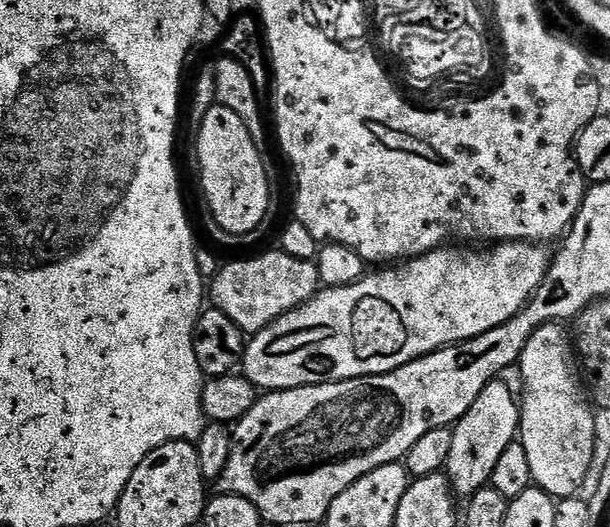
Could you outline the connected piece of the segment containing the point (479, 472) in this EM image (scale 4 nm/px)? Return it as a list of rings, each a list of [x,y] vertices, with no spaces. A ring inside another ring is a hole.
[[[498,379],[483,387],[483,391],[479,391],[479,399],[471,403],[471,411],[467,411],[467,415],[463,415],[452,426],[451,455],[447,455],[443,472],[458,498],[468,499],[475,490],[486,488],[493,480],[499,455],[507,451],[512,441],[518,440],[521,407],[514,390],[512,393],[503,382],[504,380]]]

